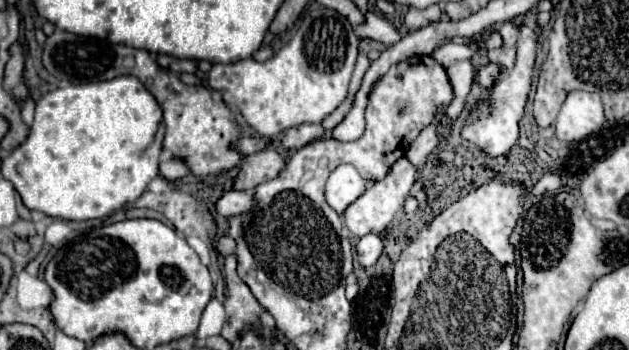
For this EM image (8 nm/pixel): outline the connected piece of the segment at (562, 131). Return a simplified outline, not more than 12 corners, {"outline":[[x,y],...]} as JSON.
{"outline":[[571,91],[557,137],[581,141],[605,123],[601,97]]}

